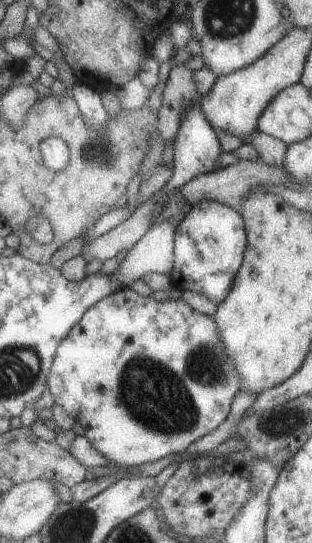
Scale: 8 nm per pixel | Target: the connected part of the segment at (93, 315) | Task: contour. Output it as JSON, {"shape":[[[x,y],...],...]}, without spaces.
{"shape":[[[130,287],[117,290],[104,297],[83,314],[79,323],[73,326],[69,335],[59,344],[48,375],[48,388],[54,398],[54,403],[61,405],[75,422],[85,427],[85,437],[93,444],[93,447],[97,448],[98,452],[121,468],[157,461],[179,451],[185,452],[191,443],[201,439],[227,419],[231,403],[241,387],[241,376],[227,355],[219,326],[213,316],[191,308],[183,298],[157,301],[151,296],[140,295]]]}

